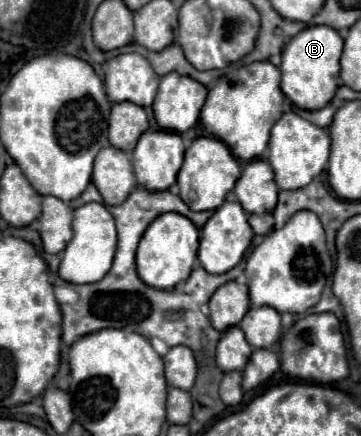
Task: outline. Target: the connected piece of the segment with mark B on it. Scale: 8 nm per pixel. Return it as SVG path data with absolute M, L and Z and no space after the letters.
M310 25L302 29L298 35L282 51L282 91L286 97L300 109L314 111L322 109L330 103L332 95L340 85L340 55L344 49L344 41L338 31L324 25Z

